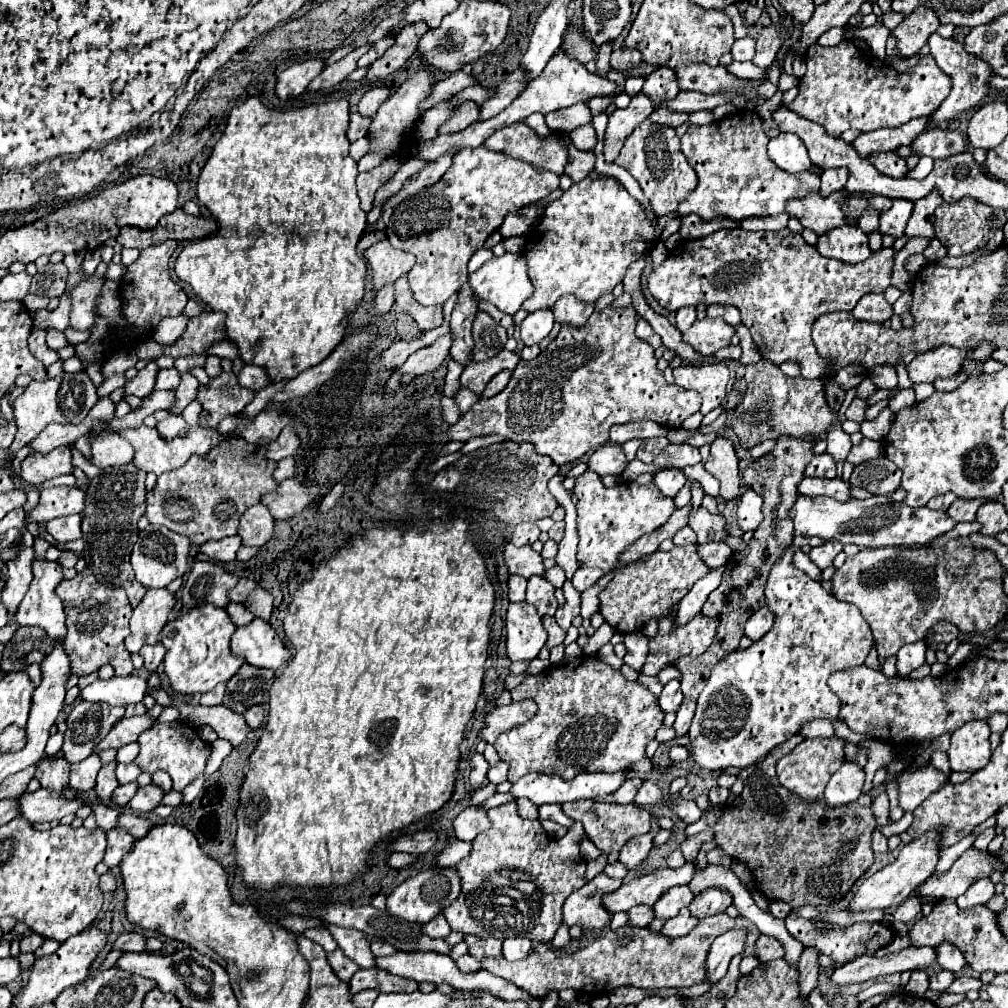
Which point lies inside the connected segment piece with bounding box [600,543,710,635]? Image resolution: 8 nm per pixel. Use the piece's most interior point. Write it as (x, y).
(645, 590)

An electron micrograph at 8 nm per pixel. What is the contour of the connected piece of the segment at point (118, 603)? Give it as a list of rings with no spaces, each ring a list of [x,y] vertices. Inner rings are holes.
[[[90,569],[78,573],[72,581],[62,581],[56,593],[64,601],[68,623],[64,649],[72,661],[72,673],[88,675],[92,671],[98,671],[102,665],[112,665],[116,675],[130,675],[134,667],[130,661],[130,653],[124,647],[124,639],[128,637],[128,621],[132,615],[132,607],[128,603],[126,593],[120,587],[98,583]]]

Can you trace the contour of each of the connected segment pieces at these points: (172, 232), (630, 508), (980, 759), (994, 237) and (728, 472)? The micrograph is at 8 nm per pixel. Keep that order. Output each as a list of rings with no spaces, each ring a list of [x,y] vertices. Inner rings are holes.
[[[182,209],[166,215],[160,219],[160,223],[154,227],[156,239],[154,243],[162,243],[166,239],[176,239],[176,241],[196,241],[212,235],[218,229],[214,219],[204,219],[204,217],[192,217],[184,213]]]
[[[594,471],[576,477],[574,493],[578,497],[578,563],[580,567],[598,567],[604,573],[610,573],[618,565],[620,553],[642,535],[662,527],[676,509],[674,499],[660,495],[654,483],[638,485],[636,481],[622,481],[616,487],[606,487]]]
[[[968,721],[952,733],[948,761],[952,771],[980,771],[990,761],[990,727],[986,721]]]
[[[964,197],[958,203],[942,203],[940,207],[936,207],[934,215],[934,235],[946,247],[950,257],[964,257],[970,253],[992,253],[1004,241],[1004,211],[988,207],[972,197]]]
[[[718,437],[710,447],[710,459],[704,467],[720,481],[720,495],[724,499],[740,495],[740,467],[732,439]]]

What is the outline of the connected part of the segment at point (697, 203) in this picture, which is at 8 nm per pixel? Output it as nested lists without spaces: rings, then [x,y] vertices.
[[[738,111],[724,121],[690,125],[680,139],[682,153],[698,173],[698,187],[678,205],[680,217],[694,213],[704,221],[712,221],[714,217],[730,217],[740,221],[754,215],[778,215],[784,213],[788,199],[796,199],[796,195],[804,197],[810,193],[820,193],[818,175],[810,171],[786,173],[768,159],[768,137],[762,131],[760,117],[756,115]]]

